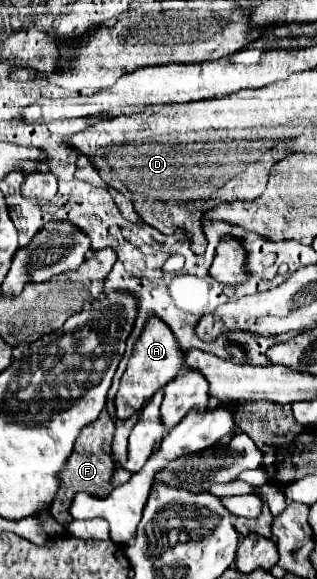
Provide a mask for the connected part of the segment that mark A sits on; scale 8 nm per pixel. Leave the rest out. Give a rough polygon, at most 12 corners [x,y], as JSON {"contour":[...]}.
{"contour":[[148,316],[114,398],[130,418],[184,368],[170,326]]}

